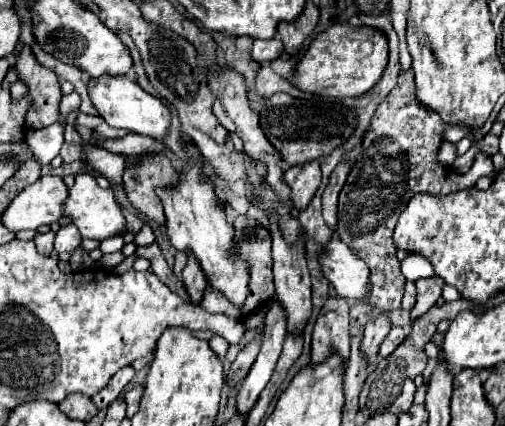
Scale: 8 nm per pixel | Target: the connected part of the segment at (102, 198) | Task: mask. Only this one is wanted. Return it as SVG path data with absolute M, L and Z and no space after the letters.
M77 174L75 176L75 184L69 188L69 196L67 196L65 216L69 216L73 220L73 224L79 228L83 238L93 238L99 242L113 238L127 224L125 216L121 212L121 206L115 200L113 190L111 188L107 188L107 190L99 188L91 174Z

